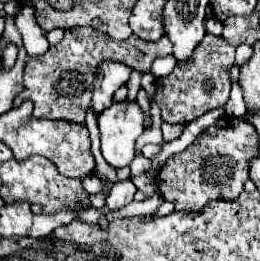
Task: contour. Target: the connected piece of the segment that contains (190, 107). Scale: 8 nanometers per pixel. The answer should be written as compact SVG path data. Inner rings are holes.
M205 35L205 39L199 43L199 47L193 51L193 57L181 63L179 67L173 69L171 75L157 79L157 103L161 107L163 121L167 123L183 123L183 121L193 121L195 117L223 107L229 99L231 91L231 79L229 71L235 65L235 47L225 45L221 37L215 35ZM211 81L211 89L205 89L205 83Z

